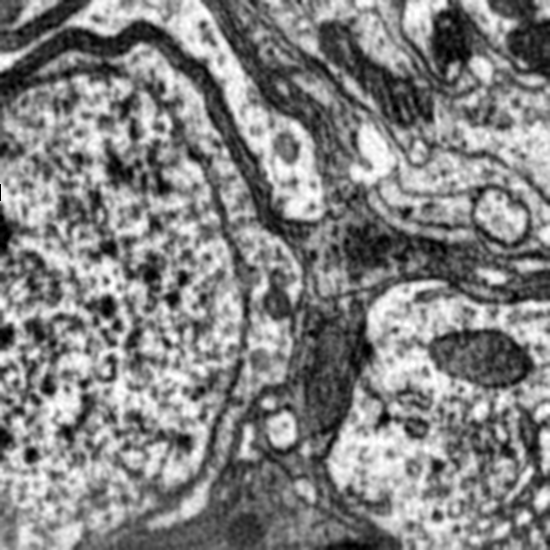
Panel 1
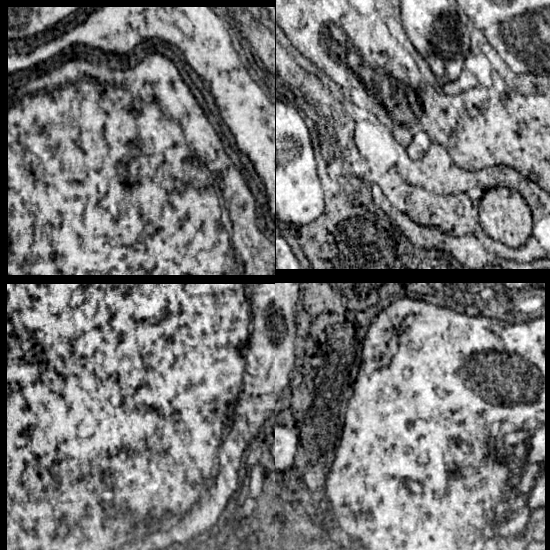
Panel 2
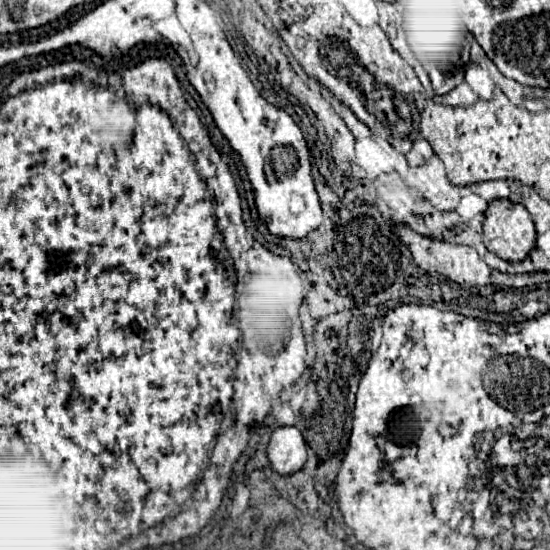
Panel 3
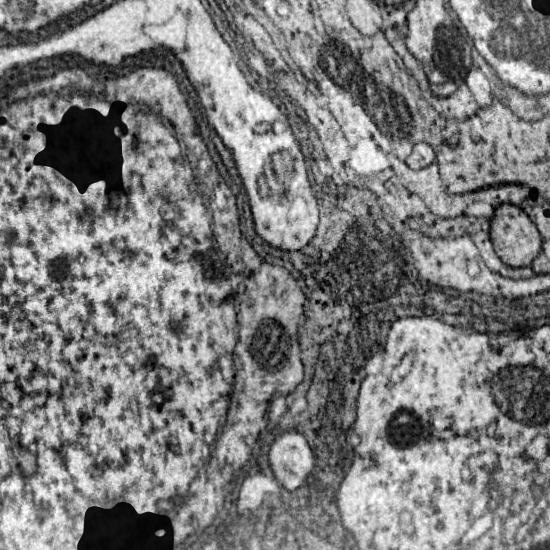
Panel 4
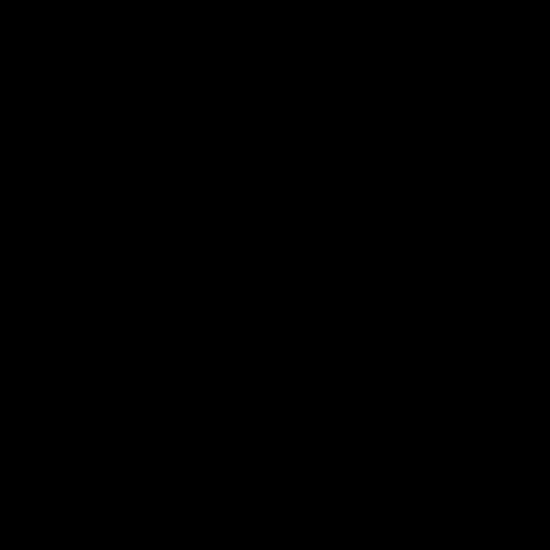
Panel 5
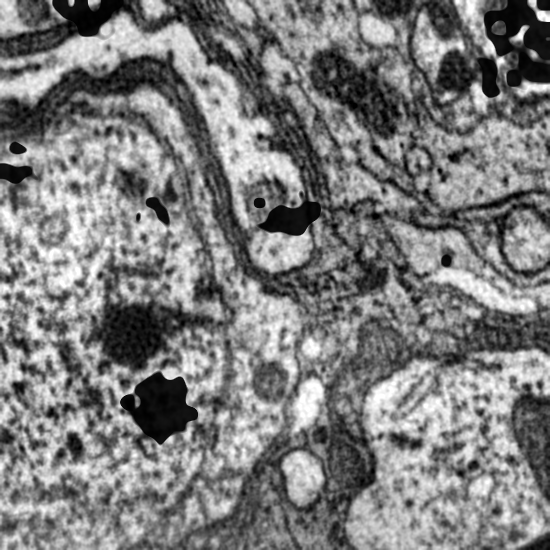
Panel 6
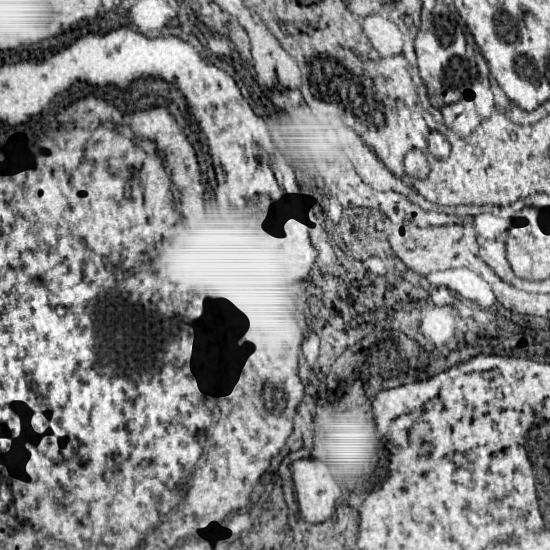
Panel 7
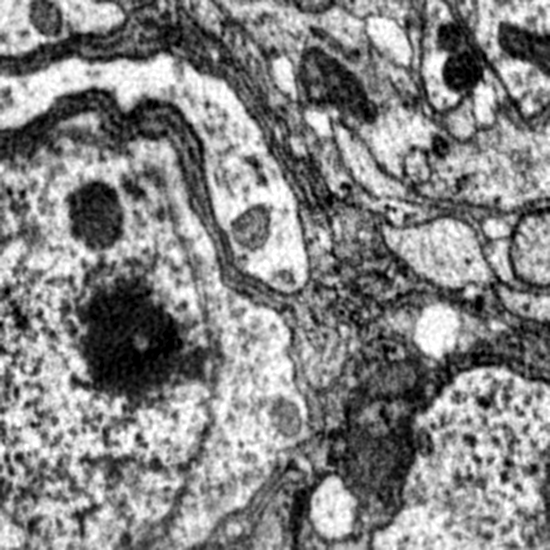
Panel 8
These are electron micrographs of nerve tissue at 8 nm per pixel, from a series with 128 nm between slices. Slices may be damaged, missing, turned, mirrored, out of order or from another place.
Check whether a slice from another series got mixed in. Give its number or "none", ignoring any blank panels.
none

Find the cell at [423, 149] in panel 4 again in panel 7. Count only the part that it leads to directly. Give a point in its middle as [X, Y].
[416, 165]

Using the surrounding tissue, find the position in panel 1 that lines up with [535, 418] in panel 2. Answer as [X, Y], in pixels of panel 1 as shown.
[540, 410]

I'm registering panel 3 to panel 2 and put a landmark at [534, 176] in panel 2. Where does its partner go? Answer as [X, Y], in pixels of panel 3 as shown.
[534, 182]

